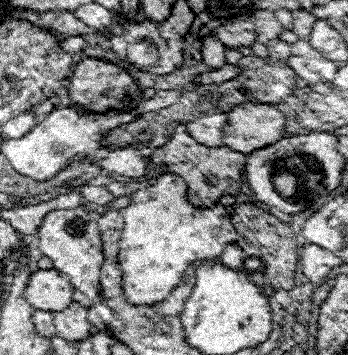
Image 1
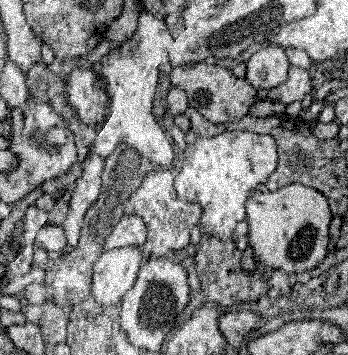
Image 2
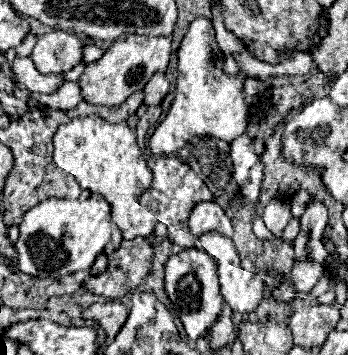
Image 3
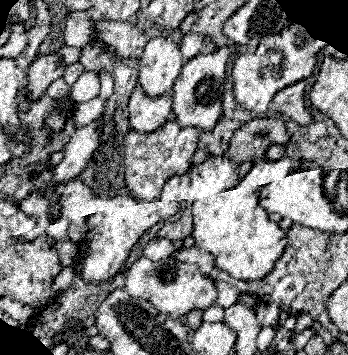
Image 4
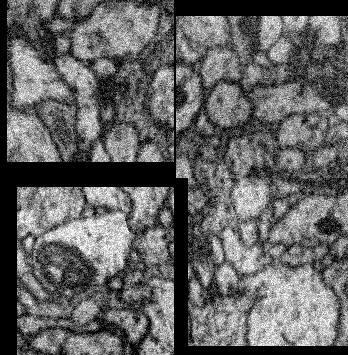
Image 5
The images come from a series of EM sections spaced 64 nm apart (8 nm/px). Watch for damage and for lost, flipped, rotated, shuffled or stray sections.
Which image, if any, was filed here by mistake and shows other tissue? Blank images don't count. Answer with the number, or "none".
none

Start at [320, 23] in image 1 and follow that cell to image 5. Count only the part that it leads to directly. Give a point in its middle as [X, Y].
[326, 158]

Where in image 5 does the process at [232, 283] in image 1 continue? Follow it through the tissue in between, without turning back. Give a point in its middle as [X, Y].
[97, 247]

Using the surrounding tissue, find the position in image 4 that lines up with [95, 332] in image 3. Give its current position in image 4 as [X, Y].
[314, 96]

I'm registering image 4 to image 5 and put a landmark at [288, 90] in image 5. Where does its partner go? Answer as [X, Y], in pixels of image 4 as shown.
[103, 47]

